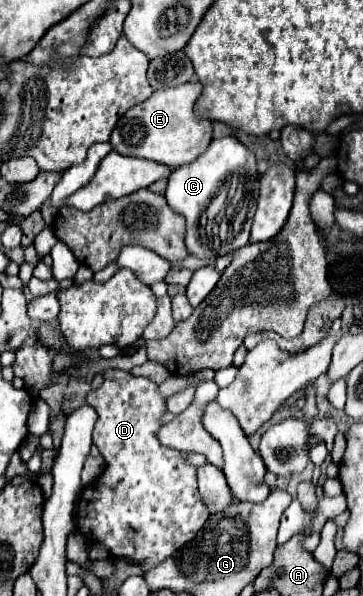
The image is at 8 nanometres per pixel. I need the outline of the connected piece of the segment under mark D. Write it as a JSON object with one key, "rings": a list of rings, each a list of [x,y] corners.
{"rings":[[[107,370],[103,384],[97,390],[91,390],[85,400],[99,416],[93,430],[93,444],[105,458],[105,470],[95,484],[83,490],[77,506],[77,526],[87,538],[103,542],[113,556],[139,564],[143,570],[147,570],[195,538],[209,518],[209,512],[197,492],[197,466],[187,460],[187,452],[171,450],[159,444],[159,418],[167,406],[159,396],[155,382],[135,378],[125,370]]]}

